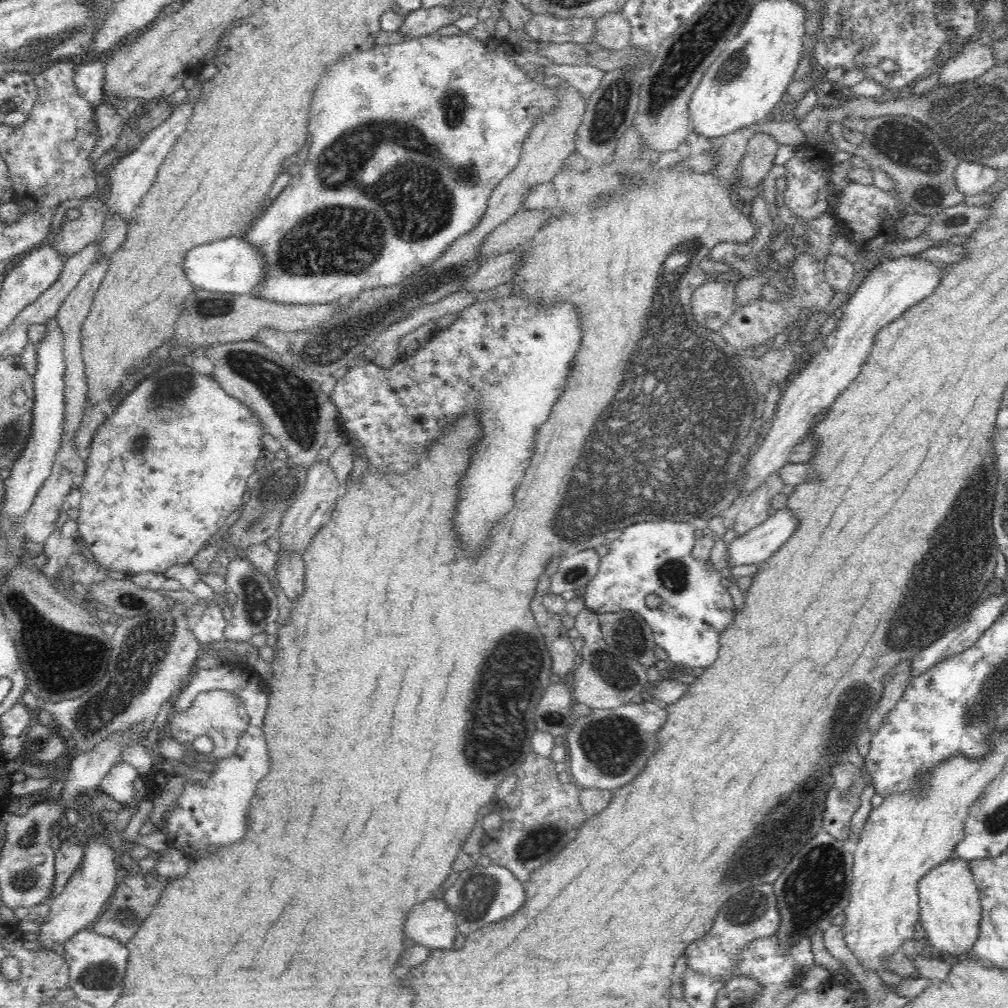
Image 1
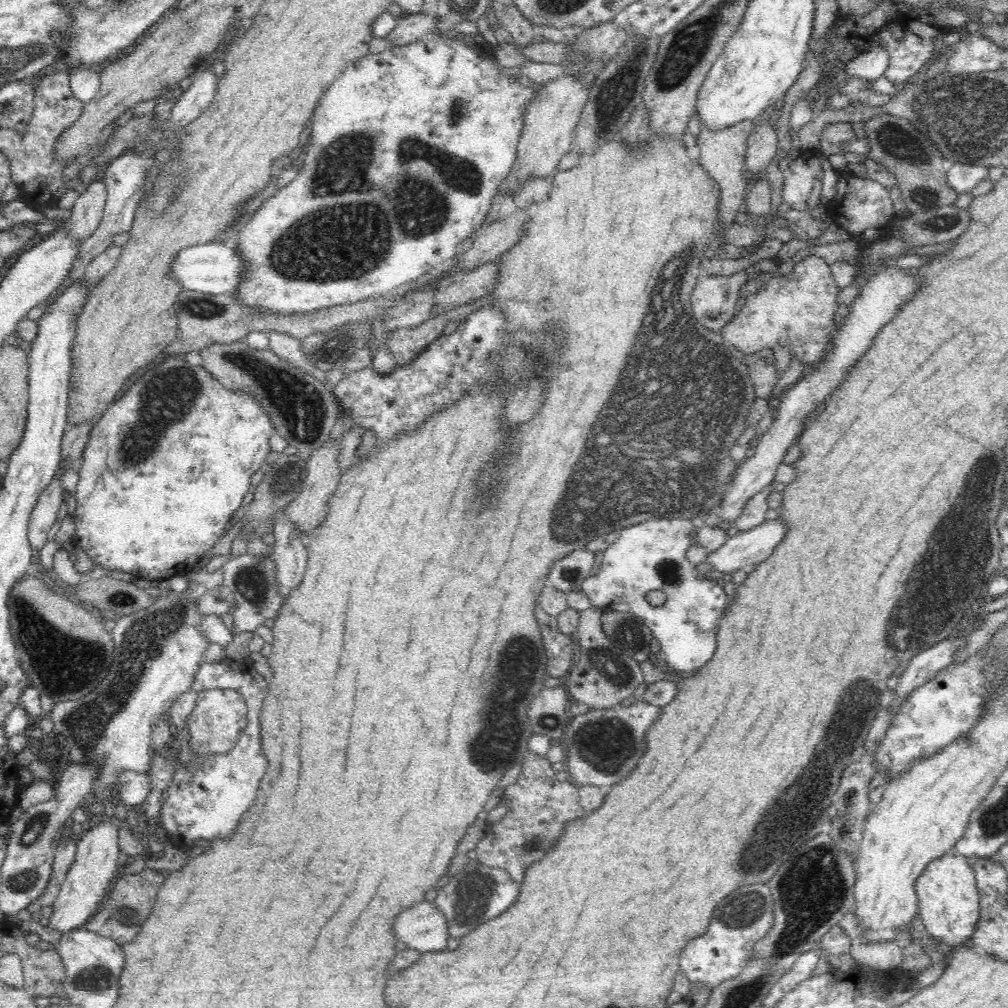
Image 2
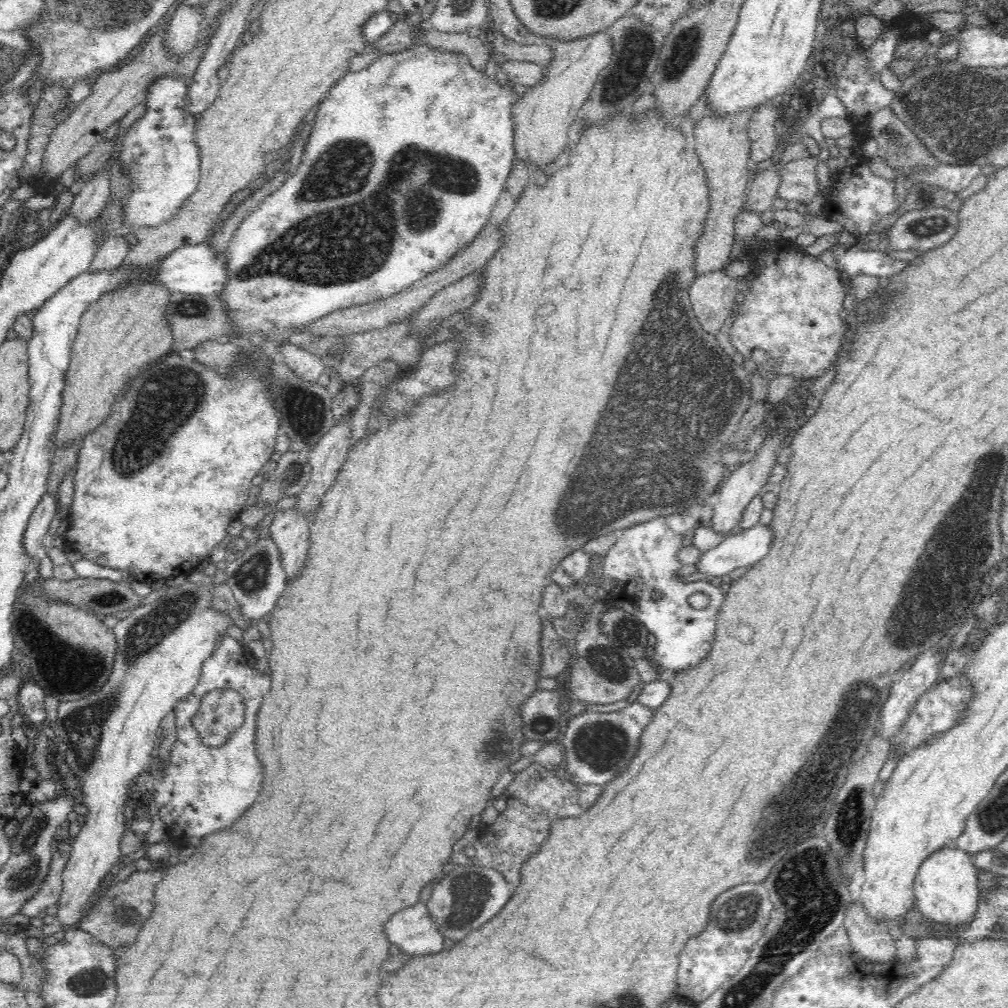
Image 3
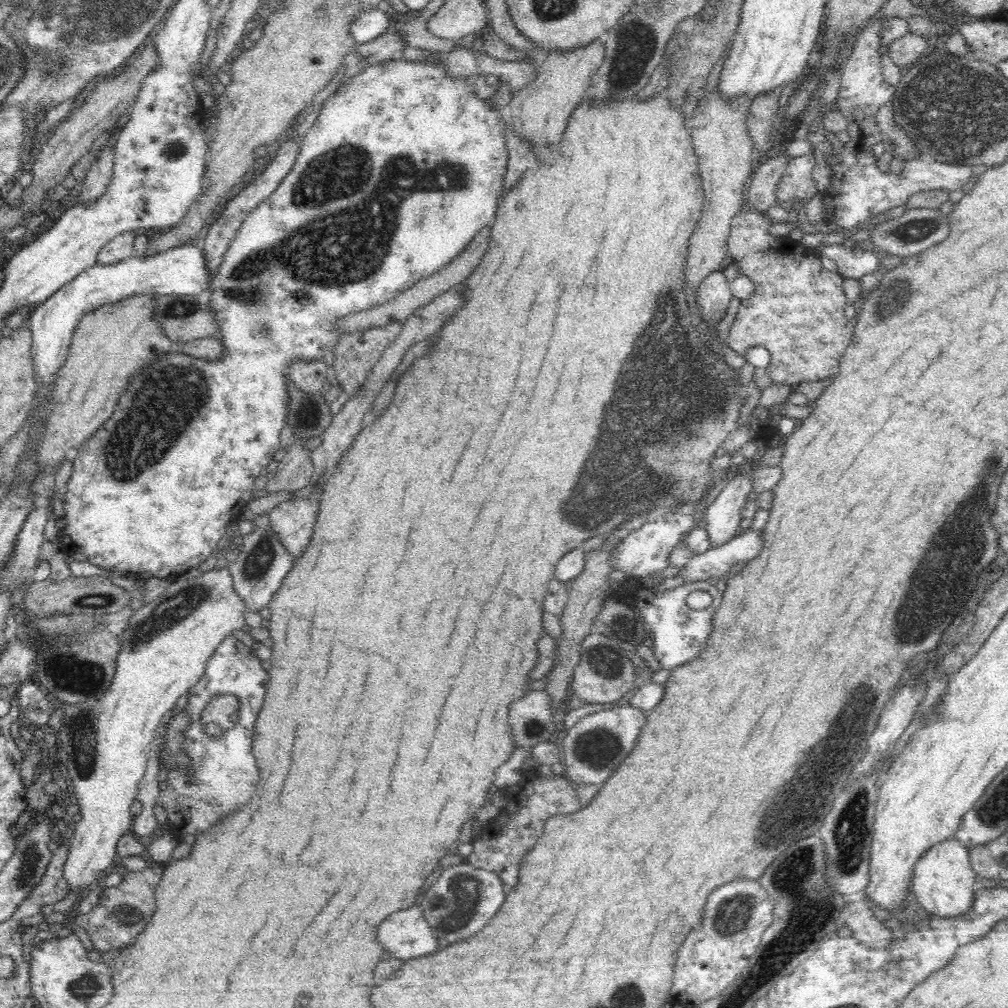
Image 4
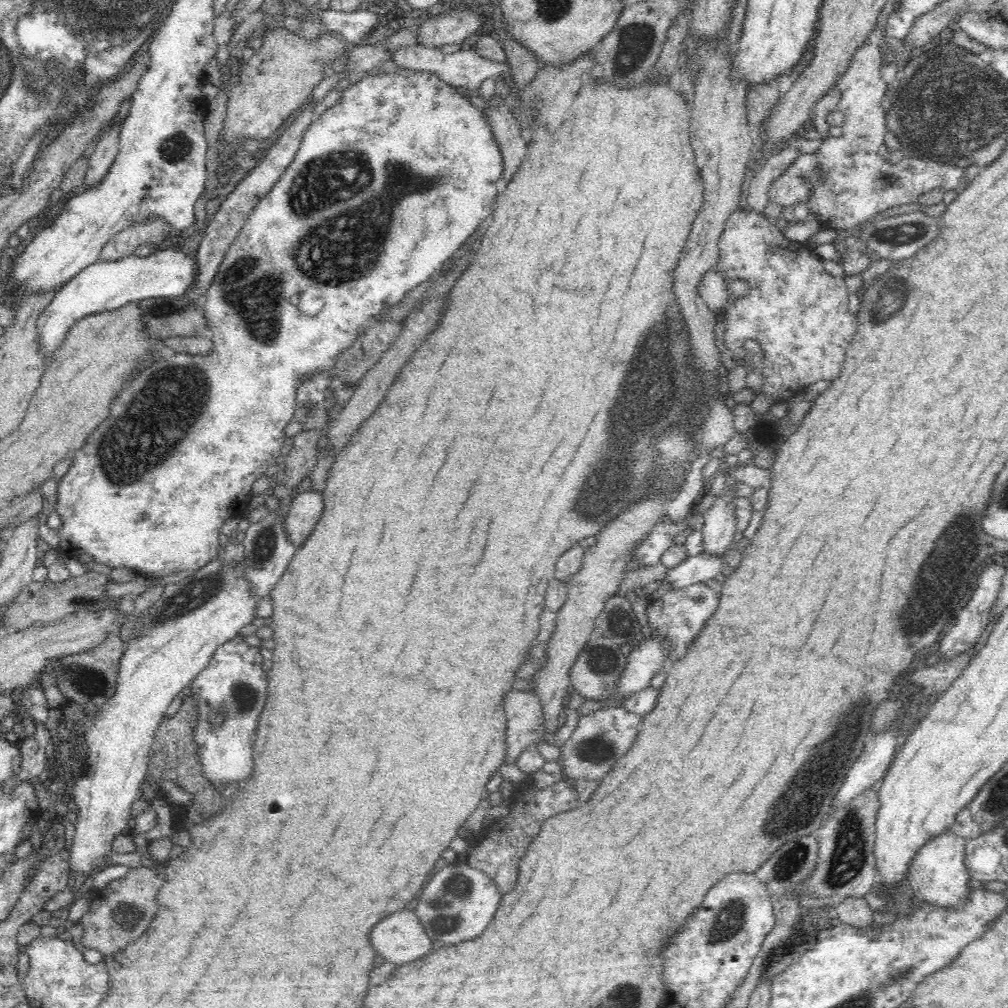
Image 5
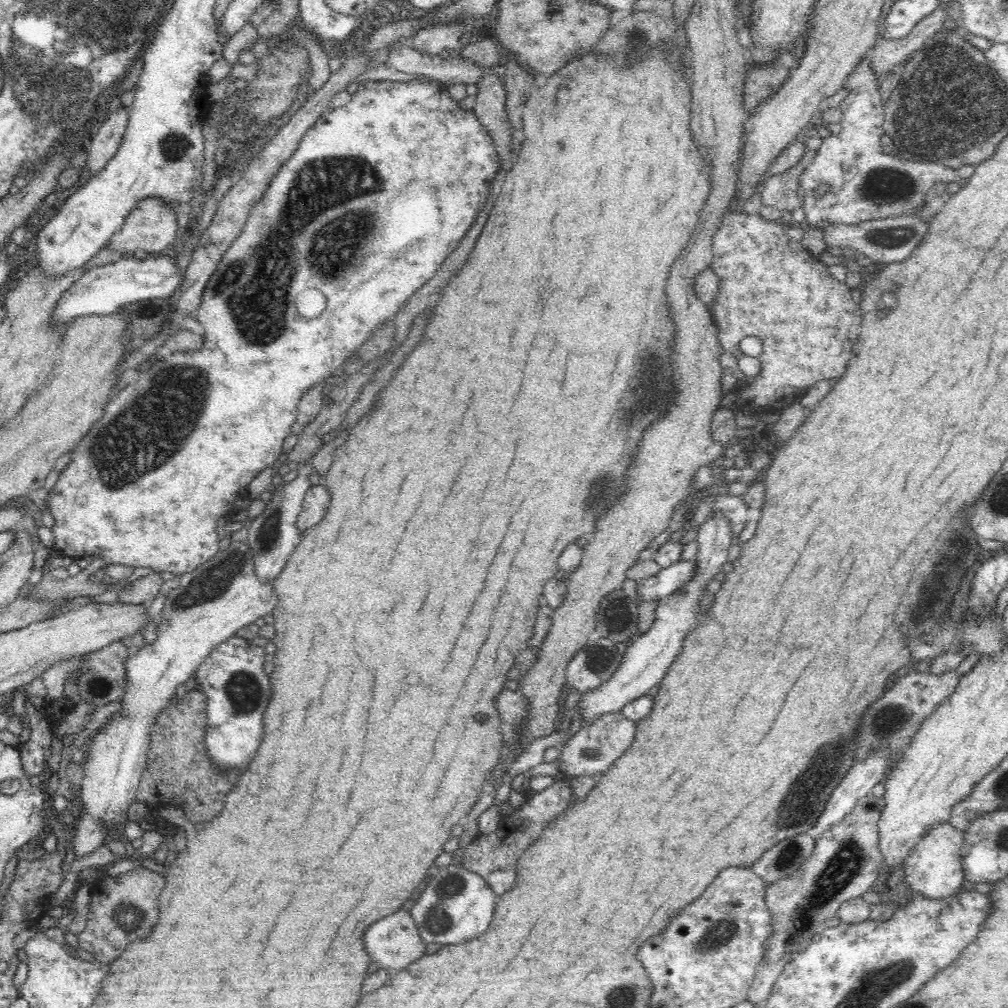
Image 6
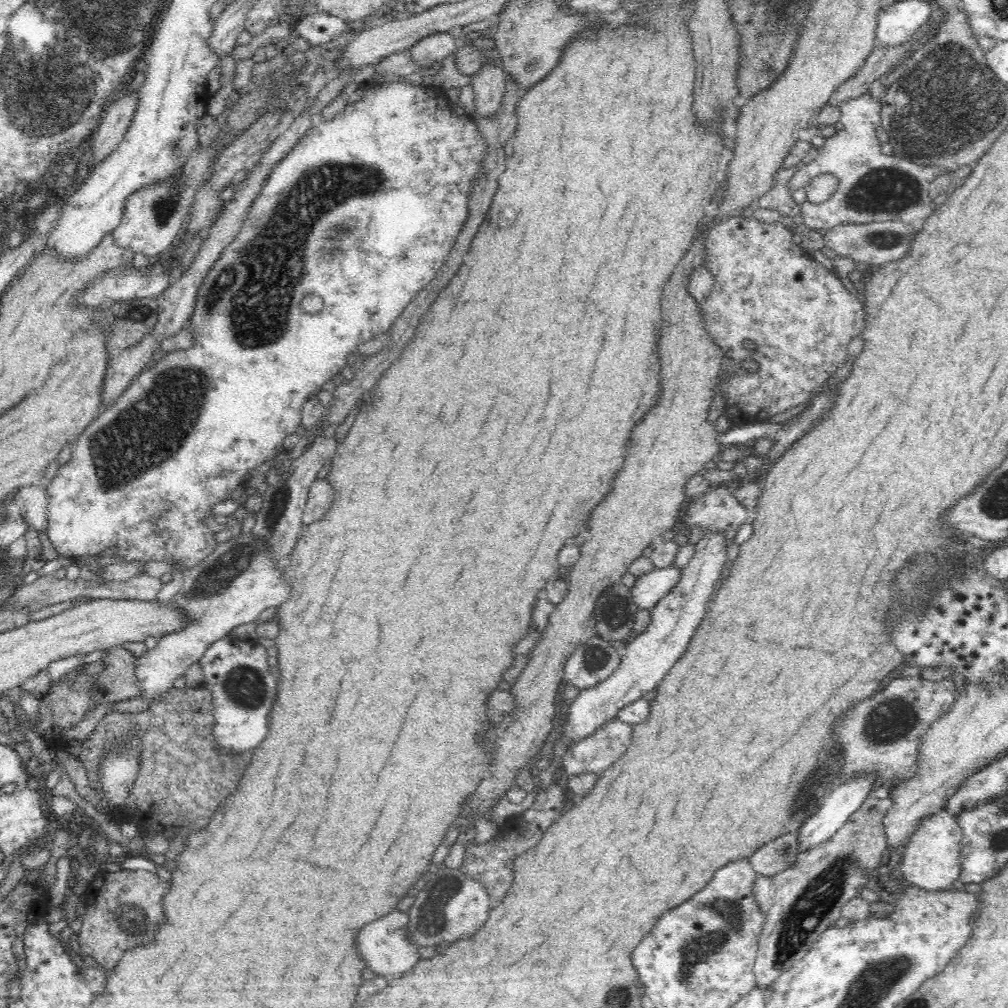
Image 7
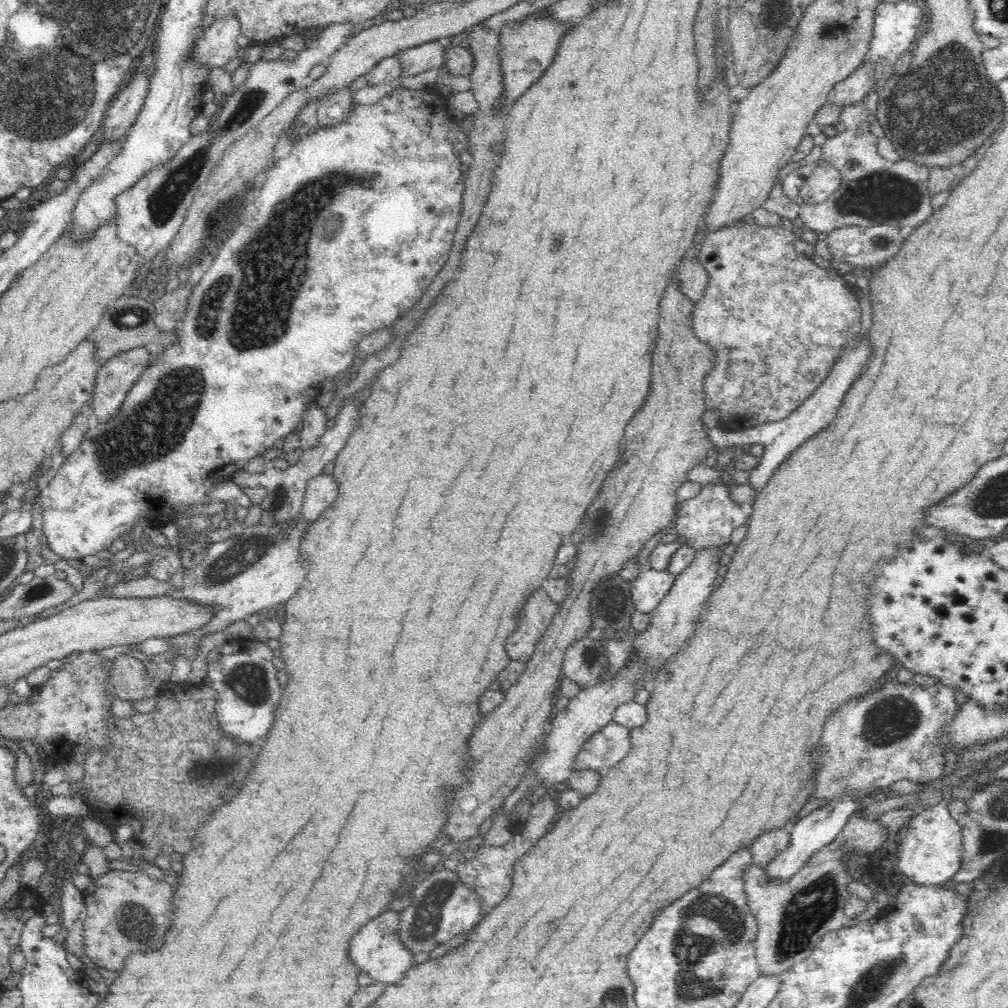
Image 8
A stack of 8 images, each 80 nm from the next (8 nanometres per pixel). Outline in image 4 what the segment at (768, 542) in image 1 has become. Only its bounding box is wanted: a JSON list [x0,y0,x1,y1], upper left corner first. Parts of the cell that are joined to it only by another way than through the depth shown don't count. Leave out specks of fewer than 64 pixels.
[679,531,763,583]

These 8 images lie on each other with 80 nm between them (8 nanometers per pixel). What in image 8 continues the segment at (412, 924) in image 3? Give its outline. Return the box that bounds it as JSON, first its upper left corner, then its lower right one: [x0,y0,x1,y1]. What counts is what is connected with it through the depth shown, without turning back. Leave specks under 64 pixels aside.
[350,911,413,984]

